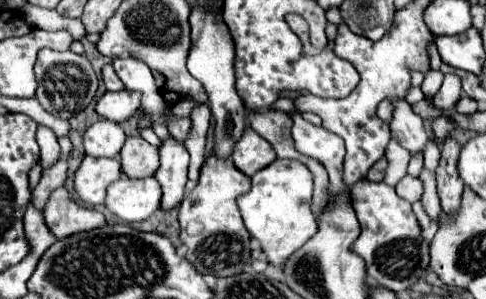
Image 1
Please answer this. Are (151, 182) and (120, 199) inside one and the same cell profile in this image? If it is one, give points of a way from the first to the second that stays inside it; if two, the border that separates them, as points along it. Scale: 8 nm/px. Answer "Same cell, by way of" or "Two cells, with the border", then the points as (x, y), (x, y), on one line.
Same cell, by way of (142, 197)

